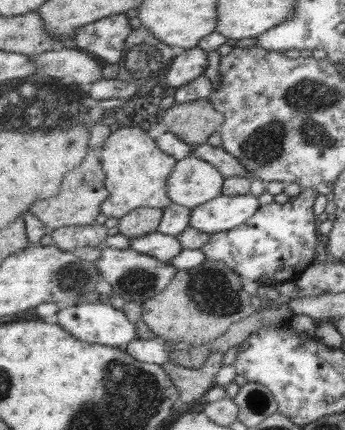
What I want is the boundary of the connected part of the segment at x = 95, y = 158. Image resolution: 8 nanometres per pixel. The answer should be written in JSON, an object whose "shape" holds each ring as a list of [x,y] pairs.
{"shape":[[[91,149],[83,165],[67,175],[60,195],[40,200],[31,208],[30,212],[36,214],[53,230],[64,226],[93,224],[101,216],[104,204],[112,192],[107,186],[108,176],[104,170],[101,154],[95,152],[97,150]]]}

